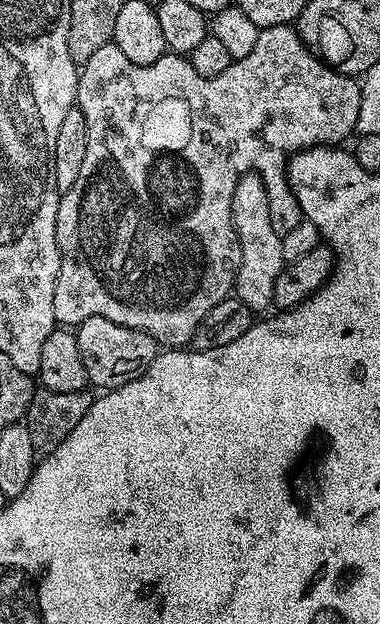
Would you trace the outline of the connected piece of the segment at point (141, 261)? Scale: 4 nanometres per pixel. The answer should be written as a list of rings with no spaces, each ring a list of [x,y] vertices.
[[[291,24],[272,25],[271,27],[263,27],[256,37],[256,45],[252,49],[252,53],[248,53],[248,57],[240,57],[231,61],[228,69],[224,69],[224,73],[220,73],[220,77],[200,77],[200,73],[196,73],[196,69],[192,69],[192,65],[188,61],[180,61],[179,56],[173,53],[167,53],[160,57],[160,61],[156,61],[152,65],[136,65],[132,61],[128,61],[128,57],[124,57],[124,53],[120,53],[120,49],[116,44],[109,43],[104,45],[104,49],[100,49],[97,53],[92,53],[92,57],[88,57],[86,63],[81,64],[78,72],[78,97],[76,106],[80,109],[80,113],[84,113],[84,125],[88,125],[88,150],[84,152],[84,165],[80,169],[80,177],[76,177],[76,185],[72,185],[72,189],[61,192],[58,201],[58,216],[56,217],[56,241],[60,249],[60,273],[56,281],[56,289],[54,290],[54,321],[58,325],[77,325],[84,322],[88,317],[108,317],[108,321],[116,321],[125,327],[132,329],[140,329],[144,333],[148,333],[160,345],[165,345],[170,349],[178,349],[183,345],[189,344],[193,340],[196,329],[200,325],[200,321],[204,321],[204,317],[212,310],[216,309],[216,305],[220,305],[220,301],[231,298],[234,290],[234,273],[236,270],[235,260],[232,258],[232,224],[230,222],[230,214],[232,213],[232,193],[236,189],[238,179],[247,173],[254,172],[264,181],[264,185],[268,189],[268,209],[272,217],[272,225],[279,231],[287,231],[293,229],[297,223],[301,223],[304,216],[300,205],[294,196],[294,190],[290,187],[288,178],[288,160],[291,155],[297,151],[309,151],[311,149],[322,149],[327,145],[325,143],[338,143],[341,139],[346,139],[350,134],[355,134],[358,118],[360,117],[360,101],[362,100],[362,85],[357,78],[342,75],[333,67],[327,67],[314,52],[309,51],[304,45],[304,41],[298,36],[297,30]]]

